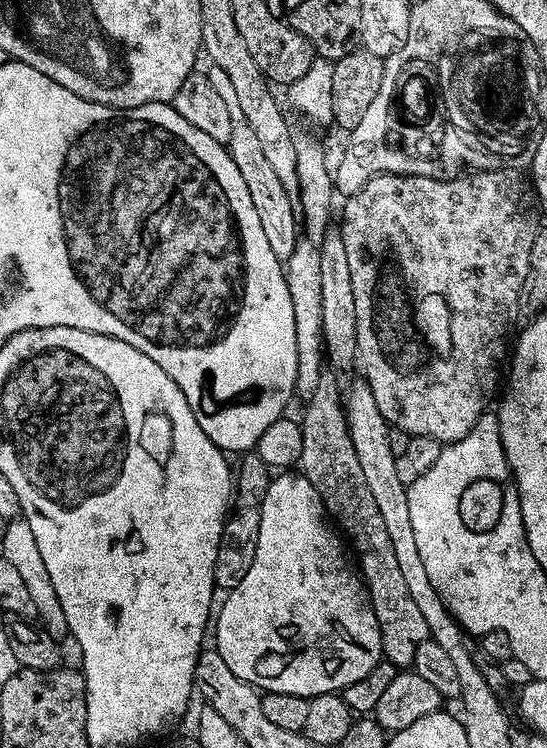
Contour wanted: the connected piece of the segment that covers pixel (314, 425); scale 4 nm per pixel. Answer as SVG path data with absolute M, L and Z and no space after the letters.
M324 370L315 377L316 385L312 388L312 397L307 398L304 404L304 419L300 424L302 434L302 452L298 461L298 468L303 476L317 488L320 500L324 503L327 515L338 525L339 531L350 541L351 547L356 547L360 555L358 571L364 581L364 587L371 601L373 614L377 618L380 629L381 646L387 663L396 665L397 669L404 670L416 656L416 647L423 640L429 639L426 618L422 618L422 610L414 603L410 596L410 589L402 578L402 570L394 554L394 546L390 546L390 534L386 534L386 526L382 522L382 513L370 494L370 486L366 484L366 477L362 474L362 466L358 466L358 454L354 454L354 446L348 437L348 423L344 420L342 407L342 388L336 385L336 380L331 376L331 371Z

